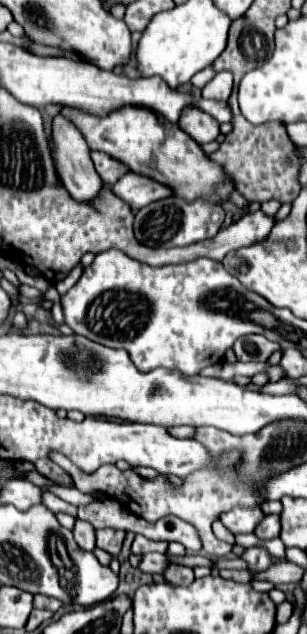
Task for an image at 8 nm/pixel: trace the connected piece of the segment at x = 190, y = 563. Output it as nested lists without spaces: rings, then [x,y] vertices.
[[[166,553],[169,560],[173,563],[184,565],[190,568],[194,568],[196,566],[206,566],[212,569],[212,561],[209,559],[202,558],[201,555],[197,556],[184,556],[184,557],[172,557],[168,553]]]

